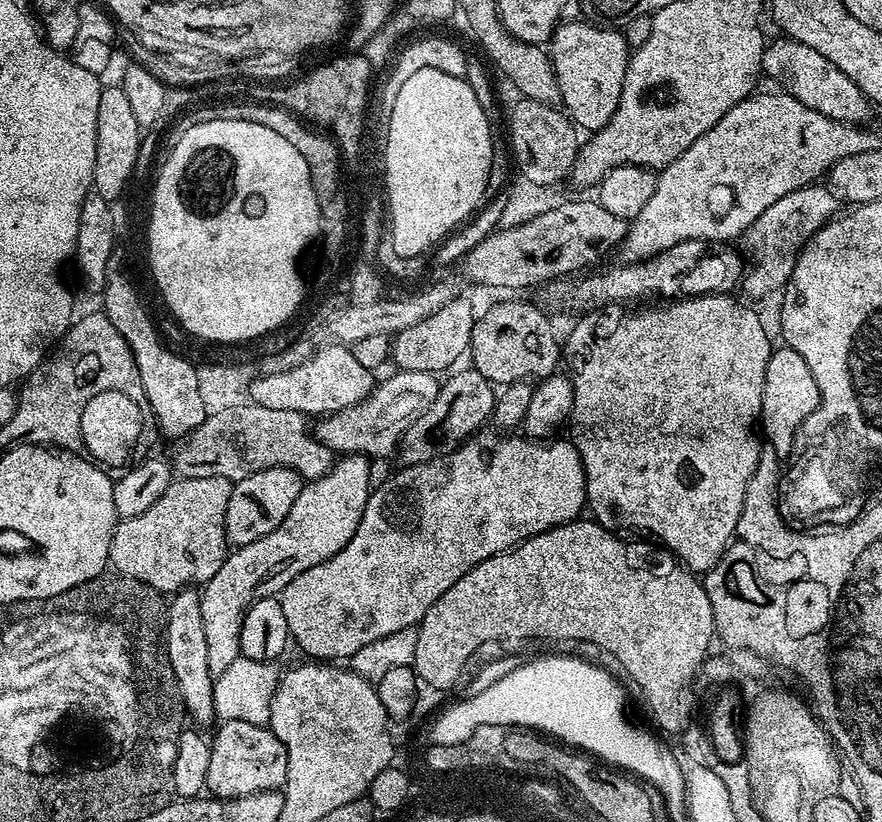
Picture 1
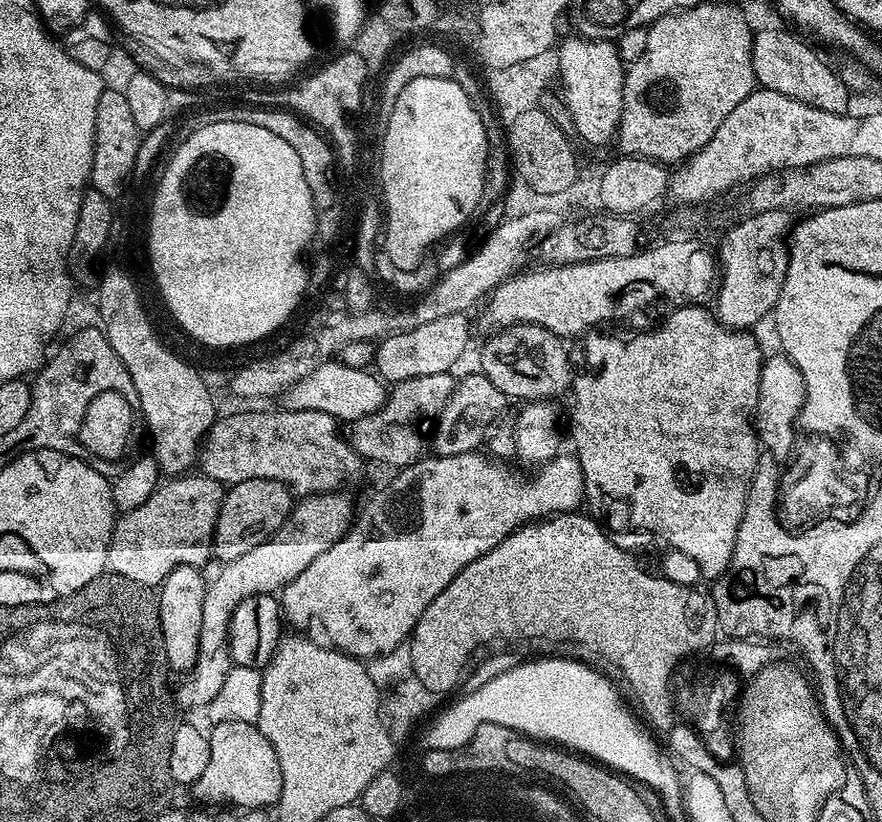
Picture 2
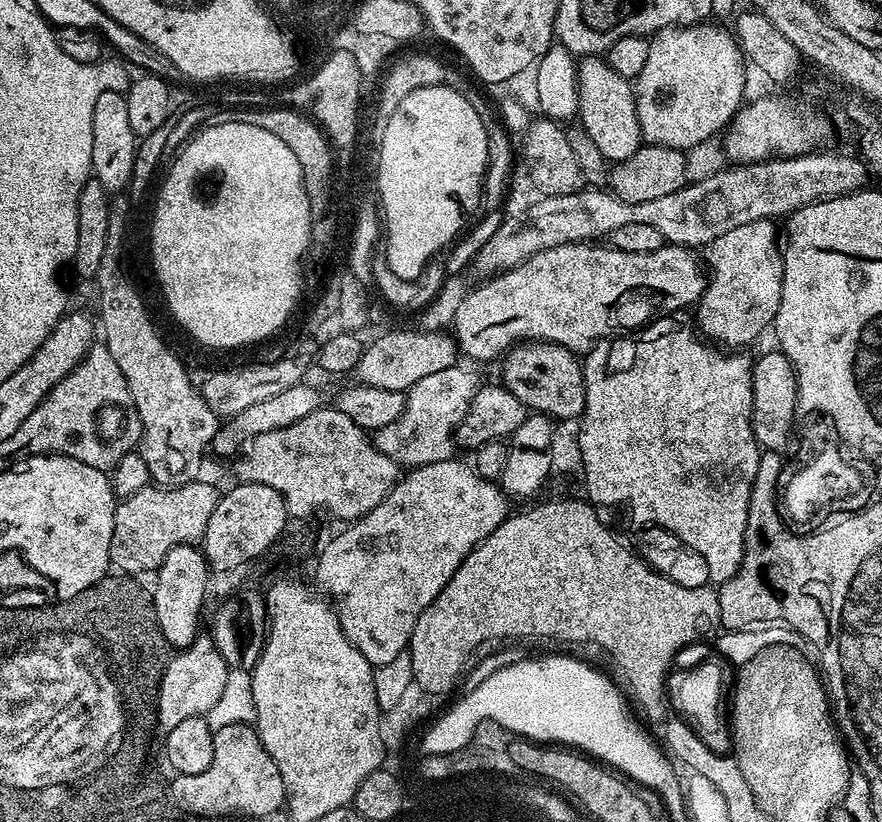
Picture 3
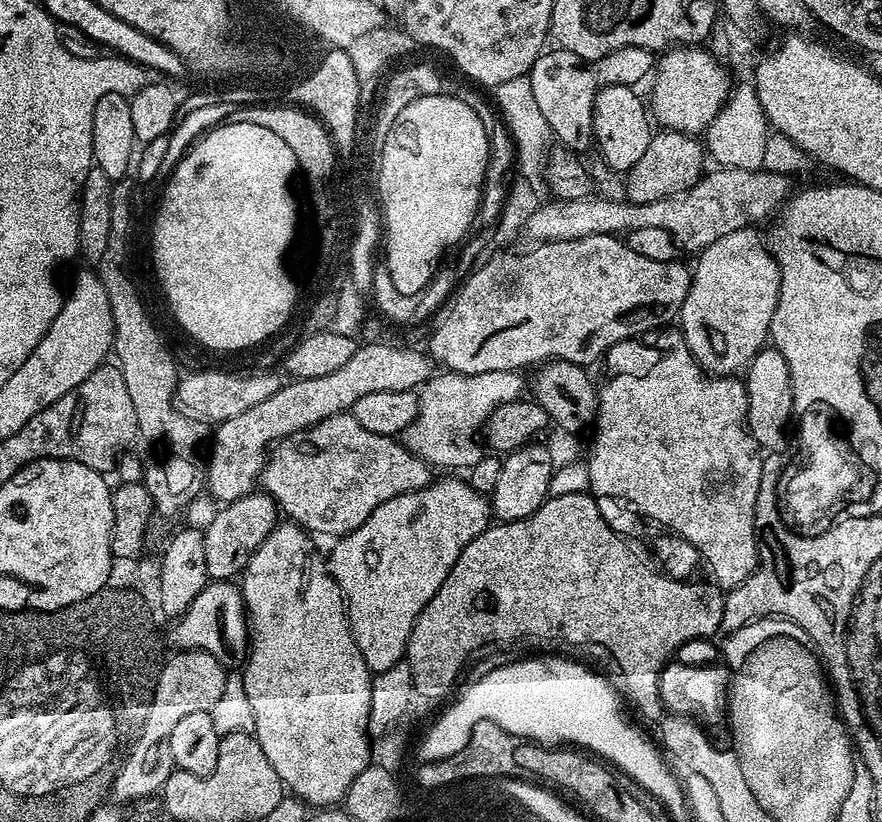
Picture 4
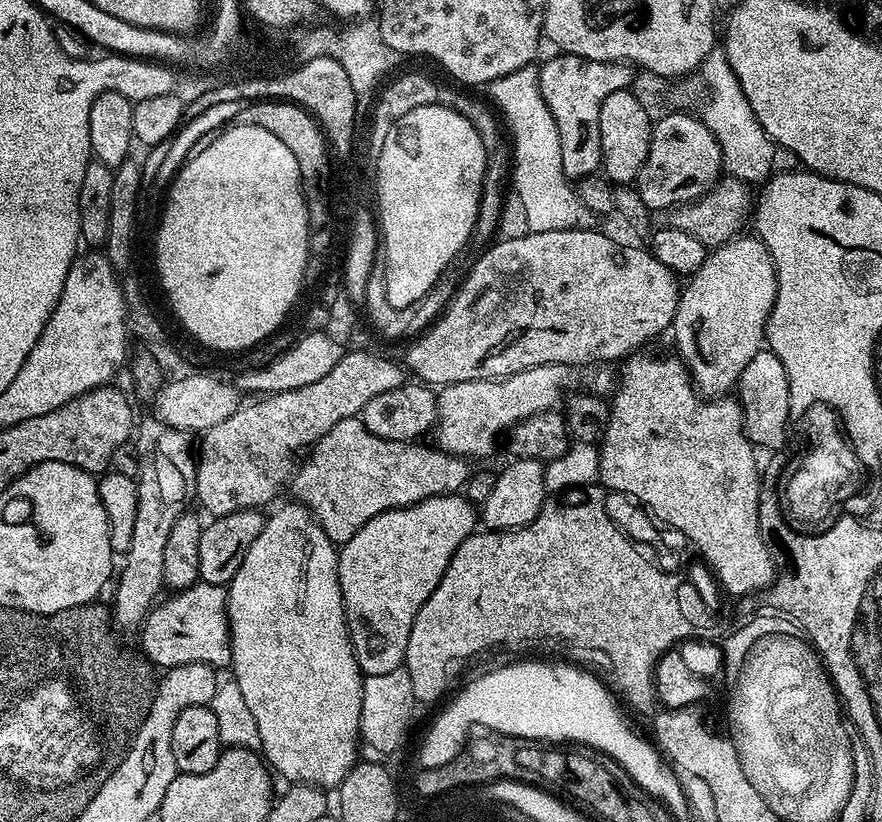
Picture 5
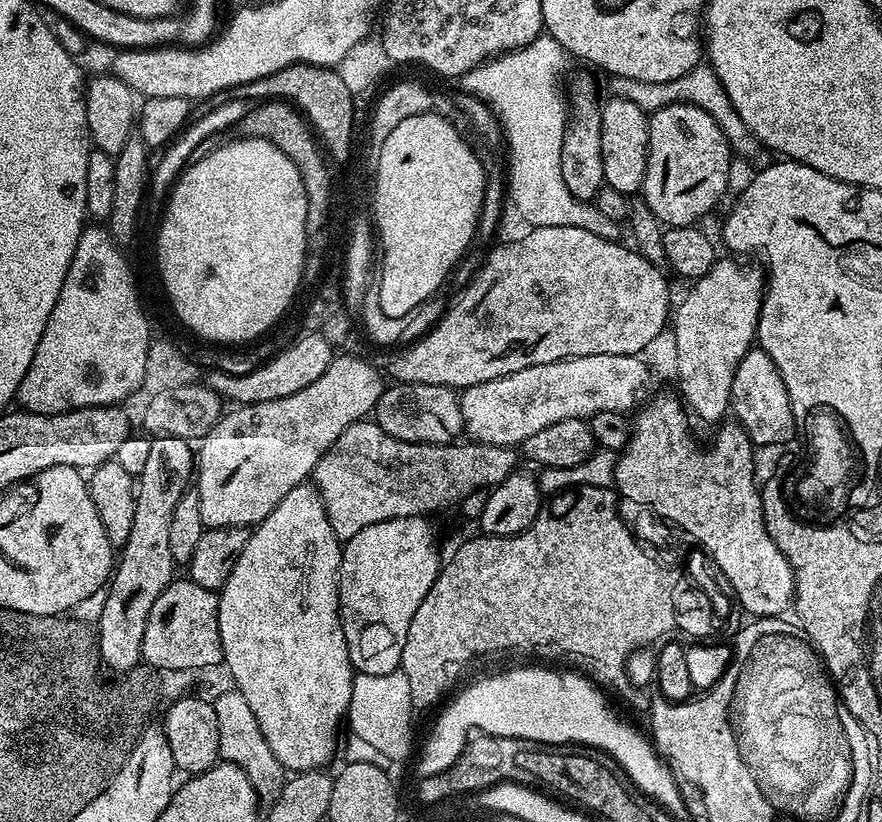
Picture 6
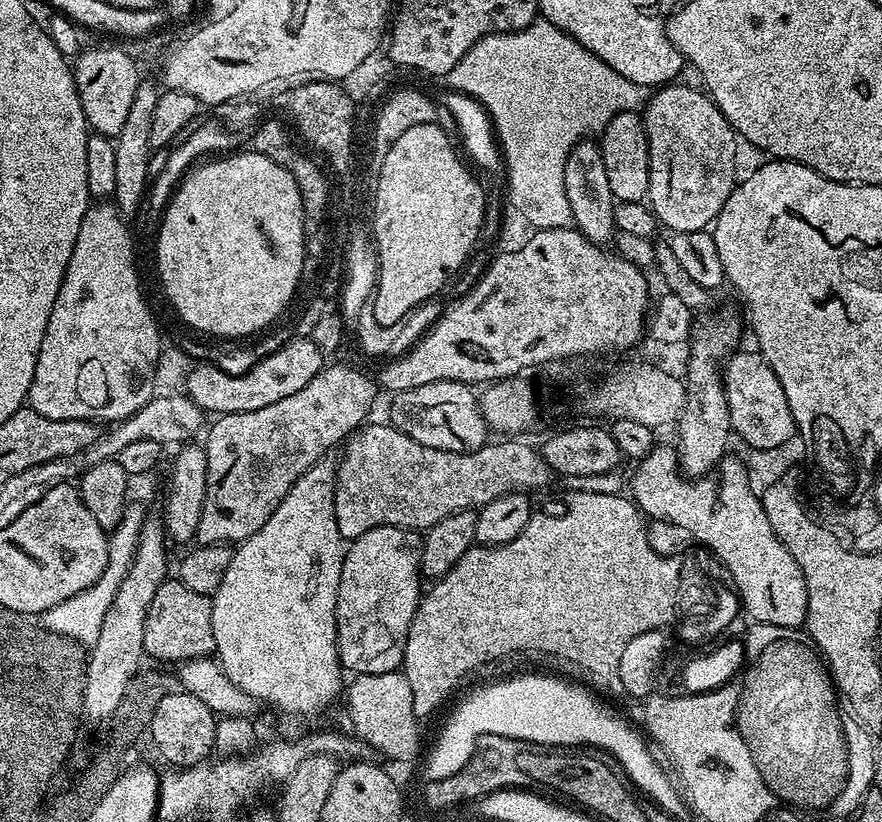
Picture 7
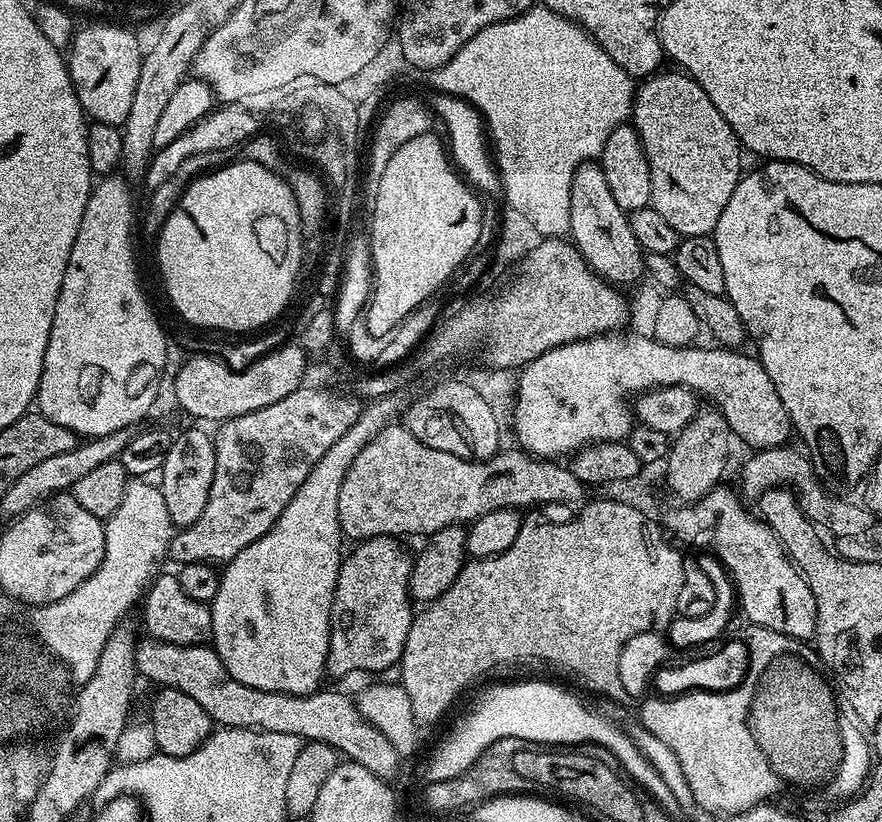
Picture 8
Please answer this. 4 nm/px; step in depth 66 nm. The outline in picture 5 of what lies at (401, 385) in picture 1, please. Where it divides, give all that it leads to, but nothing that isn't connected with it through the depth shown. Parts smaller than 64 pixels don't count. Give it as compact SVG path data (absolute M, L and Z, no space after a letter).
M543 364L497 380L467 380L445 384L436 398L435 447L455 456L488 456L496 439L503 437L518 422L539 412L550 412L576 384L577 369L570 364Z

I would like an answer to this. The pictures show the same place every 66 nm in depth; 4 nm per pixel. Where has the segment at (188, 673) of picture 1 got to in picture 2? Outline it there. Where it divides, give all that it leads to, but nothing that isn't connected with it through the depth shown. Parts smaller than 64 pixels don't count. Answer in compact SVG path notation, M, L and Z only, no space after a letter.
M178 566L158 585L158 603L162 622L162 642L166 642L166 658L173 673L191 673L198 658L198 638L202 635L202 602L209 581L194 566Z

